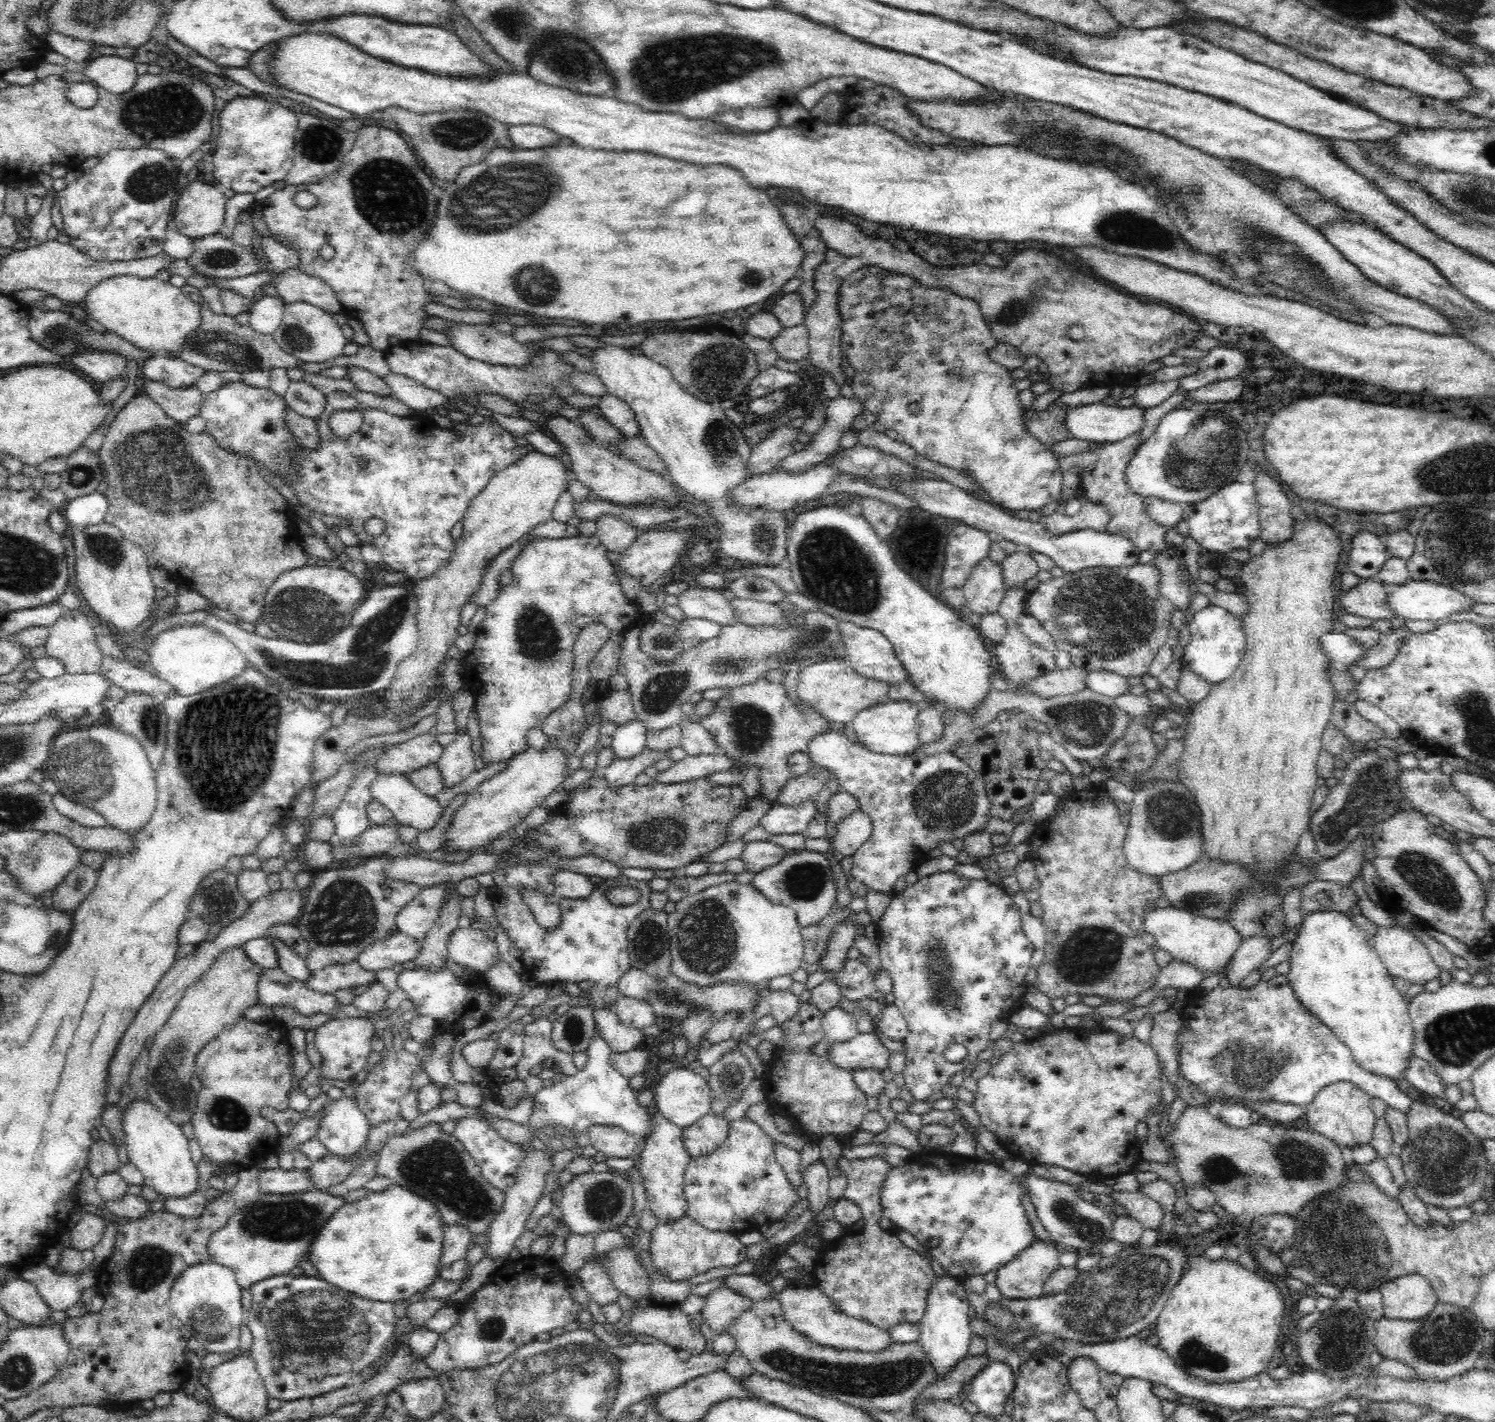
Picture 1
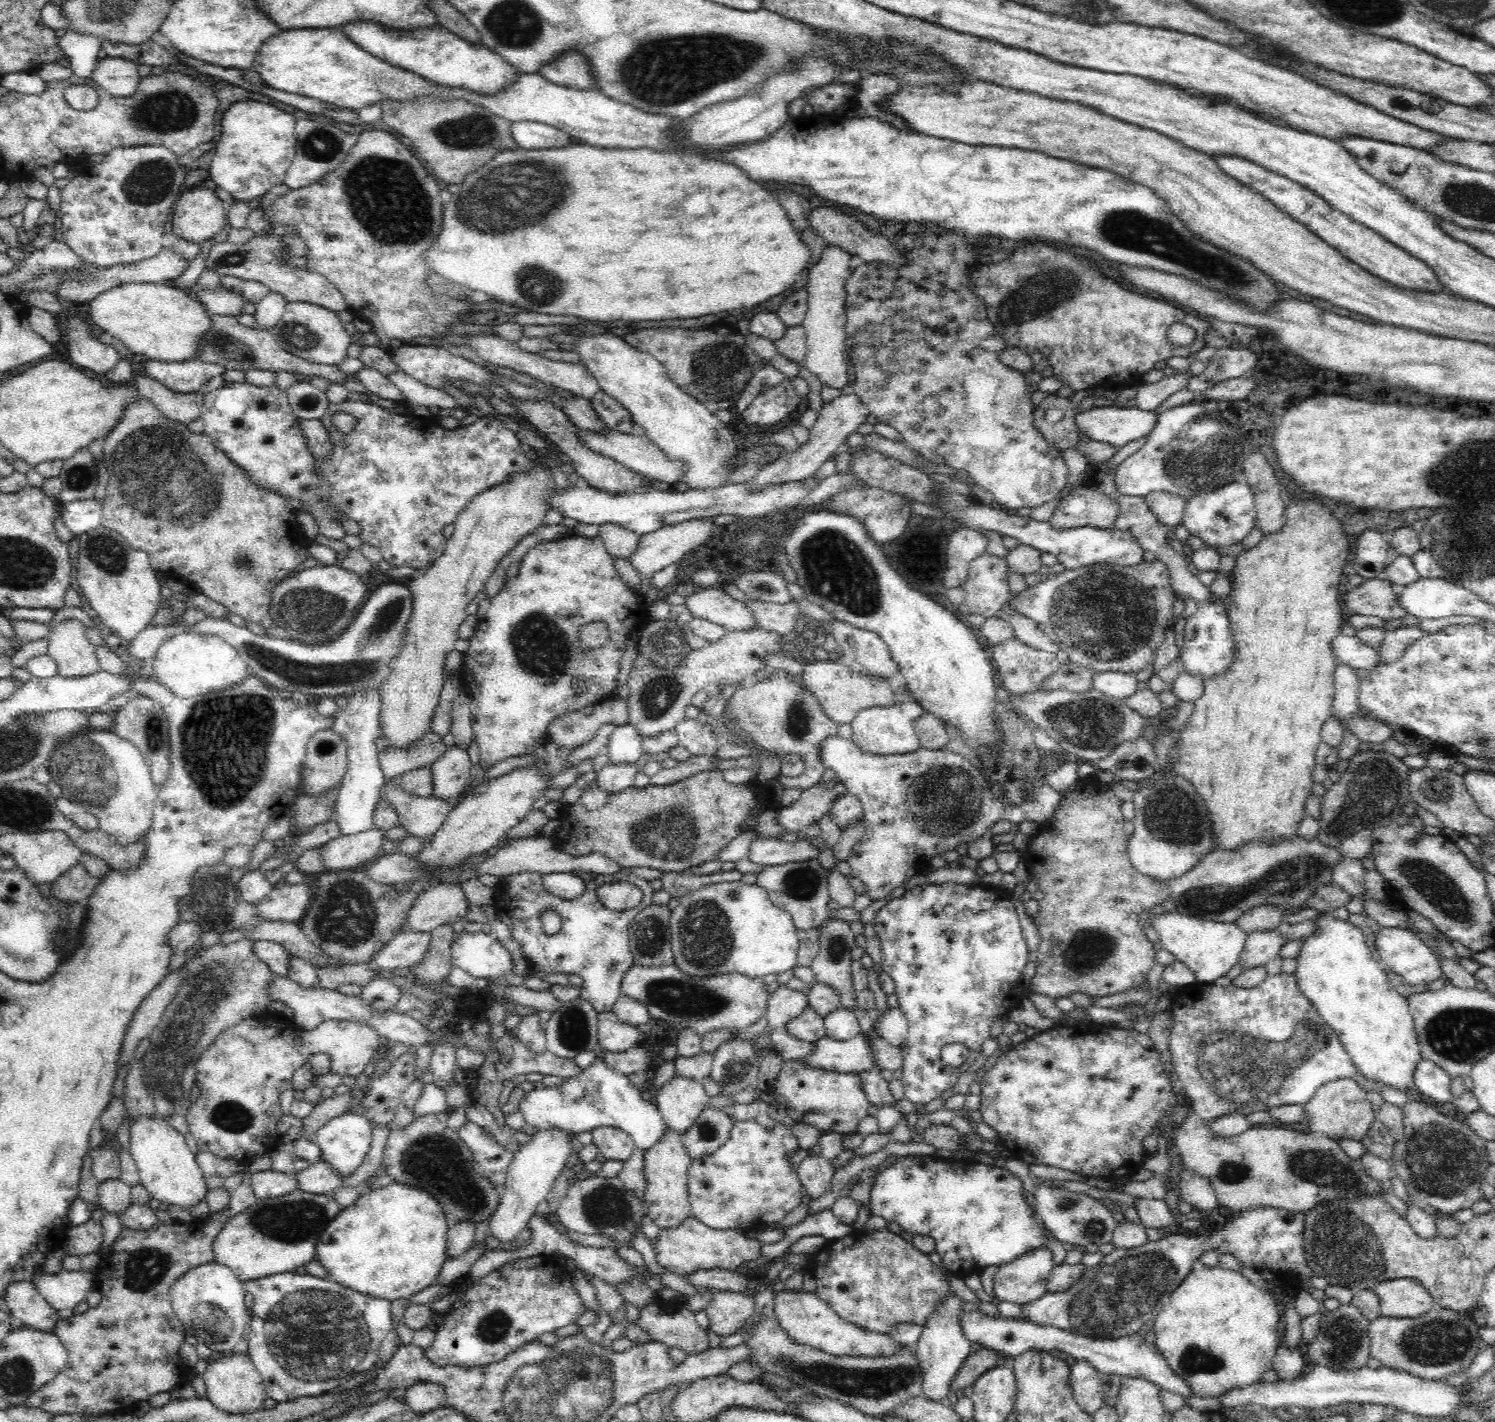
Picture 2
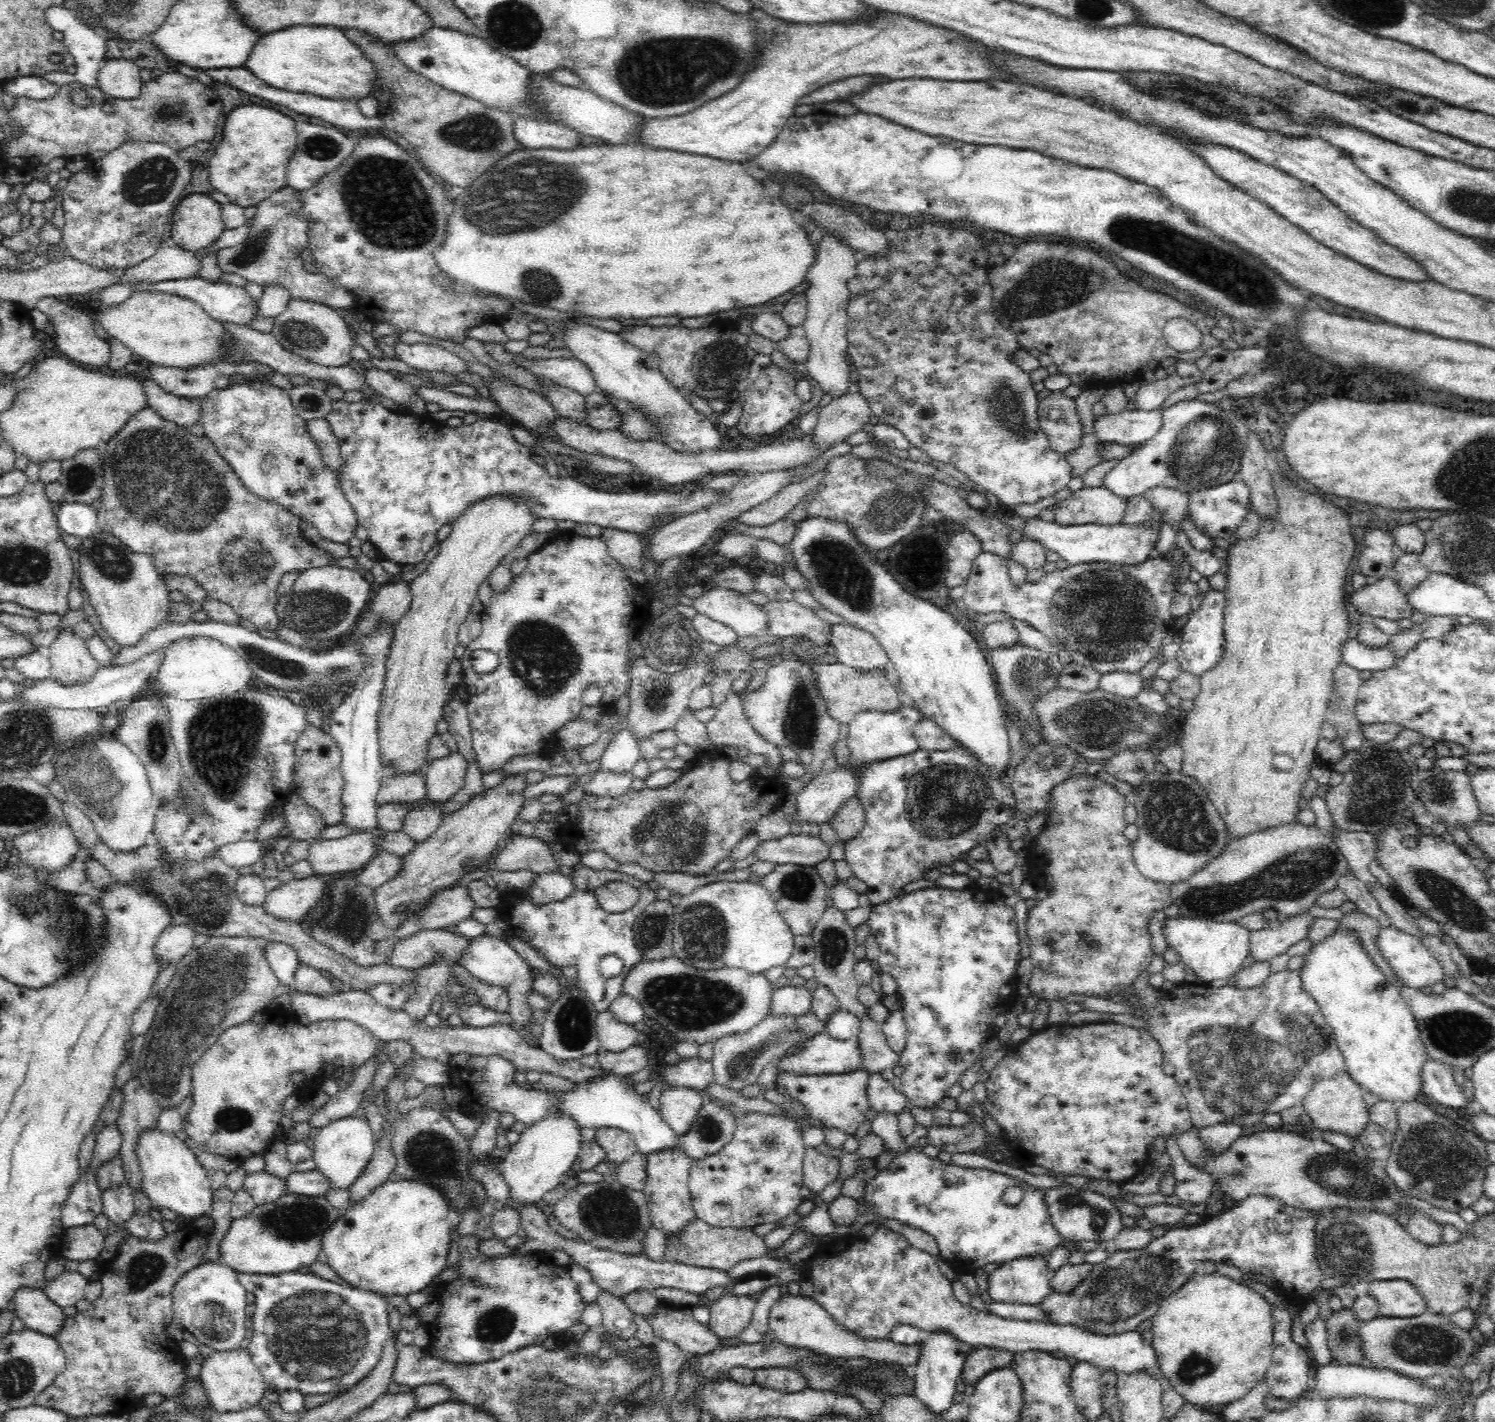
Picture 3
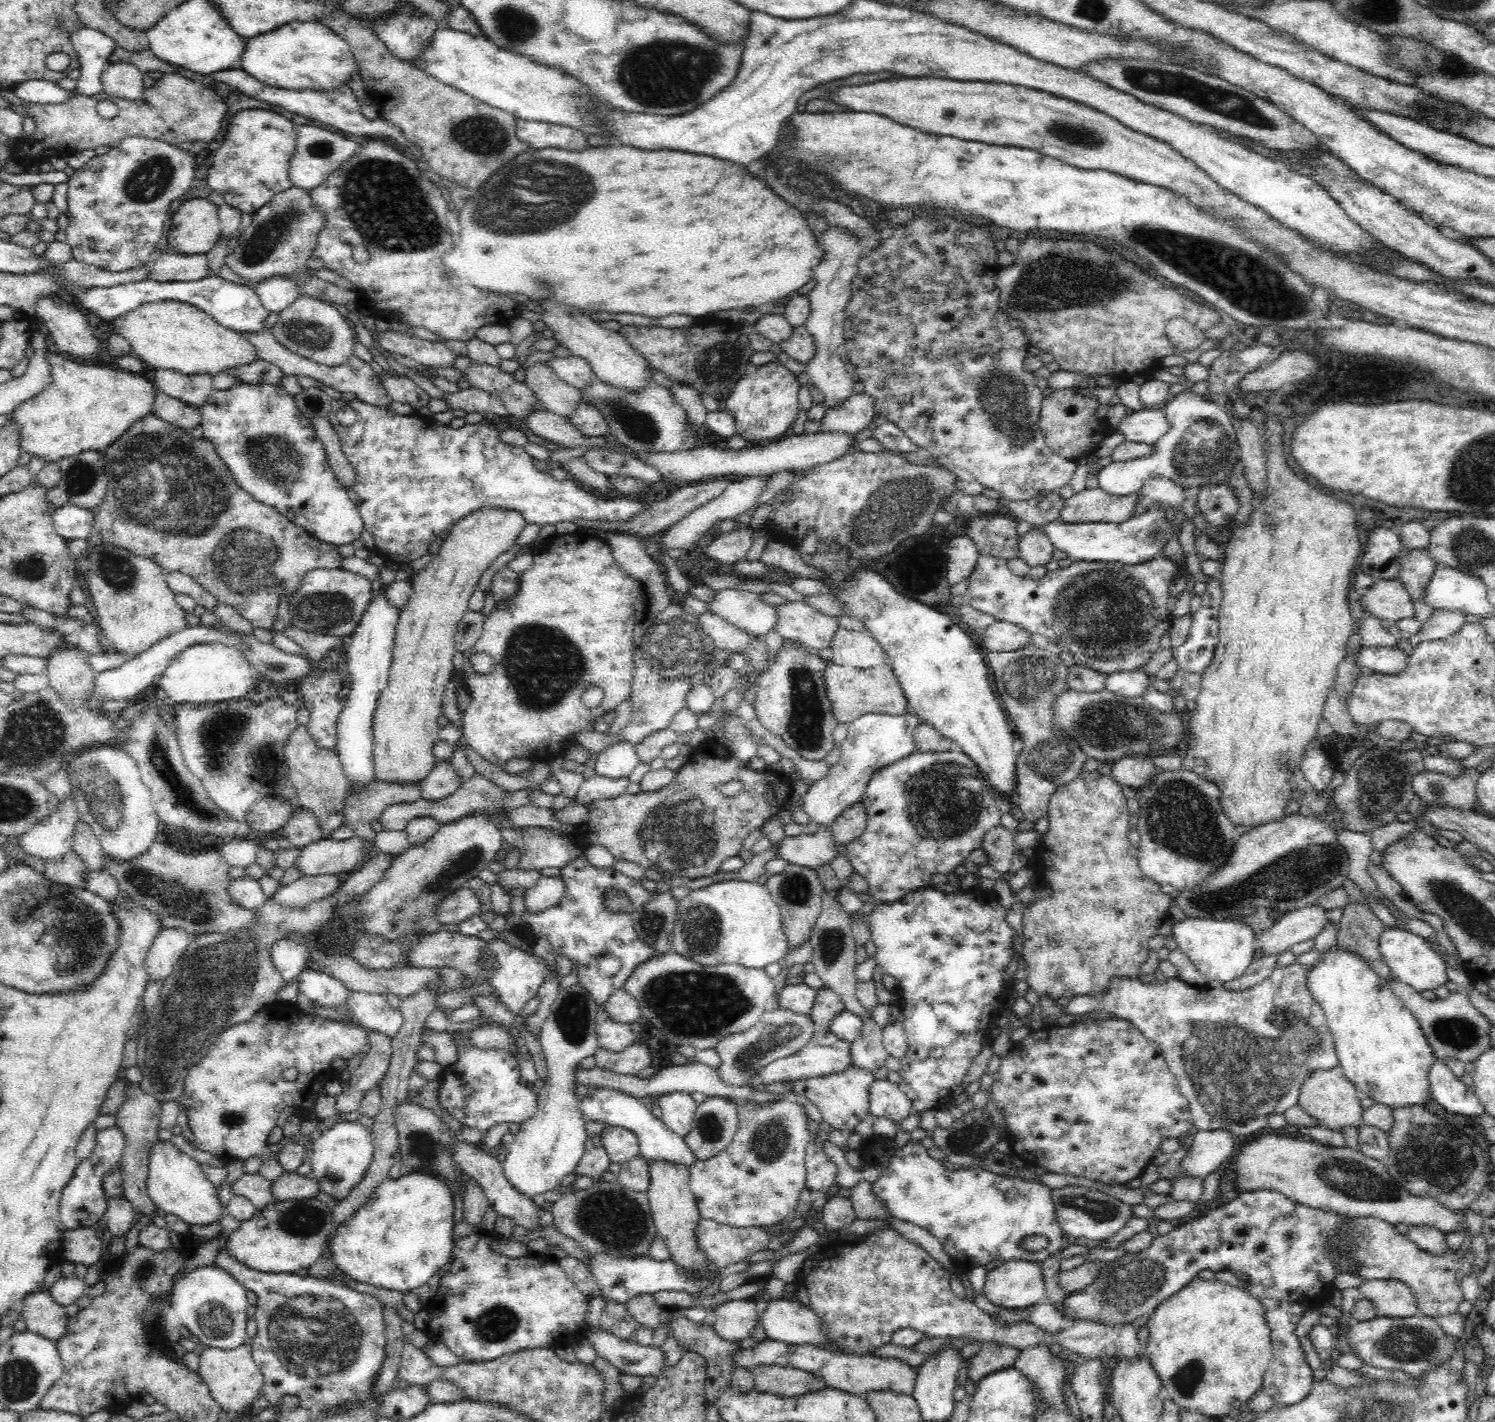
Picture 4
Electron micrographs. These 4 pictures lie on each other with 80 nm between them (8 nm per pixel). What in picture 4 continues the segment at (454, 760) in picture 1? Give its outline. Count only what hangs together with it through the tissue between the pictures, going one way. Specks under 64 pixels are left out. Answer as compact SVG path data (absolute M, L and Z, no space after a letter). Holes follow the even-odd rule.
M451 759L437 761L432 766L428 776L419 782L421 798L431 801L446 798L458 790L458 787L463 783L462 780L463 778L460 778L460 775L451 765Z

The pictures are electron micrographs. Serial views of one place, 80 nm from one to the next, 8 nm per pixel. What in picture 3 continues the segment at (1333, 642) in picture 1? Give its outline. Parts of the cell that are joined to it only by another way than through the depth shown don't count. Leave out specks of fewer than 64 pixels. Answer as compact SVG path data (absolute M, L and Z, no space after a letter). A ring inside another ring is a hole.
M1346 638L1342 642L1342 664L1354 668L1356 671L1387 670L1396 662L1396 657L1388 647L1370 647L1358 638Z

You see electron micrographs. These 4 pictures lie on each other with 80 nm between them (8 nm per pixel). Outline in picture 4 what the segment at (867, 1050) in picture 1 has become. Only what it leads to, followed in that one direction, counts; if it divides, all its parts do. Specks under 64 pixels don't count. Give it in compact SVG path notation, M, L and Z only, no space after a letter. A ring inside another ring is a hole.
M816 1029L812 1038L798 1052L767 1064L757 1075L751 1078L748 1085L782 1083L782 1080L800 1080L802 1078L823 1077L842 1072L853 1066L851 1042L834 1036L830 1030Z

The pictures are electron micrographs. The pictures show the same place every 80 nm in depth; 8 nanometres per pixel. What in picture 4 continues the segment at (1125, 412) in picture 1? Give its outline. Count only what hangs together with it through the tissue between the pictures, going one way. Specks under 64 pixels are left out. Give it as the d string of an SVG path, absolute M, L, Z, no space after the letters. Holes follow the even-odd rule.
M1161 408L1142 409L1125 415L1120 420L1118 428L1109 426L1109 436L1121 434L1124 442L1134 442L1152 445L1156 443L1168 430L1170 426L1166 421L1165 414Z

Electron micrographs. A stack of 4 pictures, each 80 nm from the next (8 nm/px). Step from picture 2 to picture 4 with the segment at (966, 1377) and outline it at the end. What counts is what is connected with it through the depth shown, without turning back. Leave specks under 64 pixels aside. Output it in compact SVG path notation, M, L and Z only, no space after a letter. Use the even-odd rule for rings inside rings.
M982 1344L980 1352L967 1359L968 1379L975 1384L986 1375L1013 1367L1020 1351L1000 1344Z

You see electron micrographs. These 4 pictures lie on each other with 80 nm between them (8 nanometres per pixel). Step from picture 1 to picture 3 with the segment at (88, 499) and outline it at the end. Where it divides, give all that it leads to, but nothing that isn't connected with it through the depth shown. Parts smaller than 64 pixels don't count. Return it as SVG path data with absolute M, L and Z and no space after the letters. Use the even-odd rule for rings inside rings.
M63 502L55 514L58 526L75 537L88 538L98 528L97 509L82 502Z

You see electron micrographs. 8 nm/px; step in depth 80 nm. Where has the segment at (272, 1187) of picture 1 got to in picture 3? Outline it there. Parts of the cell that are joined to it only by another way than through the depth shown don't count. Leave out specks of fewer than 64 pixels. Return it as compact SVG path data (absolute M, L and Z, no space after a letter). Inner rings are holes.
M265 1170L248 1173L244 1179L243 1187L257 1205L274 1202L277 1198L288 1193L285 1179Z

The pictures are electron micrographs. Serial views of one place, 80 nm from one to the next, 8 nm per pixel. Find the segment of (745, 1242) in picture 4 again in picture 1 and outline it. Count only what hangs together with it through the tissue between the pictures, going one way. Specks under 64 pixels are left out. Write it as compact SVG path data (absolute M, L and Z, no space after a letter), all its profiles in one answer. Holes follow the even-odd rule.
M686 1214L678 1220L658 1221L650 1233L649 1252L653 1268L660 1274L666 1272L668 1280L688 1280L712 1268L734 1266L745 1260L746 1247L736 1239L736 1234L712 1232Z

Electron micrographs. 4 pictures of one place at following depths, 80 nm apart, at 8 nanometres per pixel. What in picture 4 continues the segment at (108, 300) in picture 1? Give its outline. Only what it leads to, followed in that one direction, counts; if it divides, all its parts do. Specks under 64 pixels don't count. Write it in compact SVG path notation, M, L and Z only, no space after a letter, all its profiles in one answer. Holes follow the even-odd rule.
M177 300L144 302L138 308L108 320L108 324L110 332L128 341L138 358L155 370L174 370L184 375L218 375L257 360L257 351L244 335L224 328L203 310Z

